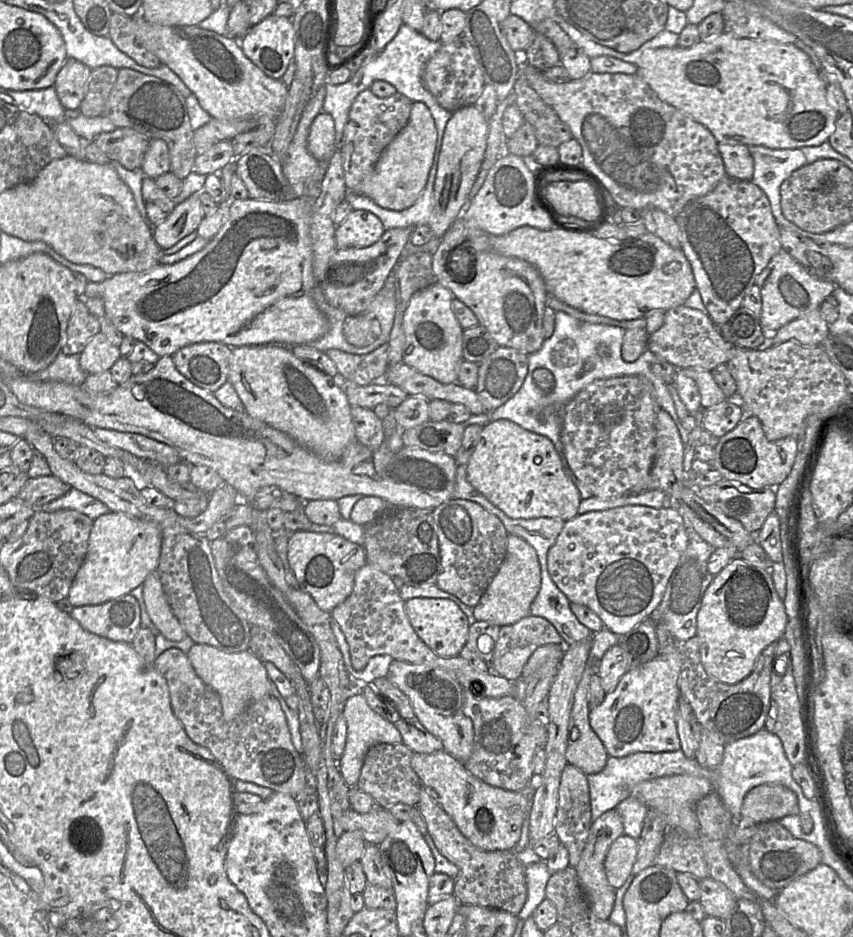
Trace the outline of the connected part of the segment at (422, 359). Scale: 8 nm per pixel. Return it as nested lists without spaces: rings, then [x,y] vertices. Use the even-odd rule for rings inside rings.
[[[434,282],[413,295],[403,316],[403,362],[442,384],[457,383],[459,365],[463,361],[463,329],[453,312],[453,299],[449,289]]]

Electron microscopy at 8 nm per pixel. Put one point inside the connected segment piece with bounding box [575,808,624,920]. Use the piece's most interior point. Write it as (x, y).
(600, 895)

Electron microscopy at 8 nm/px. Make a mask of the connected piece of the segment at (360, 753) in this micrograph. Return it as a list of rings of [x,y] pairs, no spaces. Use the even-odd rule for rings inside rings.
[[[356,693],[345,702],[342,713],[347,722],[347,737],[344,751],[338,760],[339,771],[347,786],[356,786],[365,756],[369,749],[376,744],[399,744],[402,736],[393,723],[374,712],[366,702],[362,693]]]

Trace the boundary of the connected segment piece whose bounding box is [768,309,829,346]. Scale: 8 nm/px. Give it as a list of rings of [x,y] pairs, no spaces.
[[[814,310],[802,318],[791,321],[777,330],[768,345],[778,345],[797,340],[804,346],[816,346],[829,334],[829,324],[822,318],[820,310]]]

